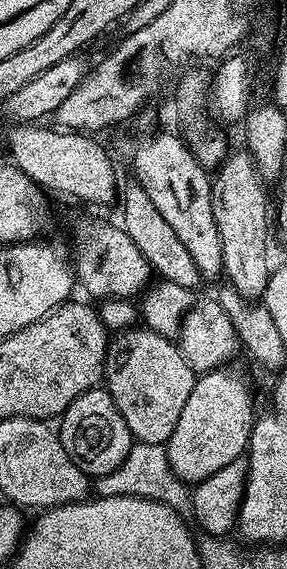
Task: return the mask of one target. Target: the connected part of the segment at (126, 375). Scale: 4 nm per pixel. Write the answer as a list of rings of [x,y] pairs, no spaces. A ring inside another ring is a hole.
[[[131,329],[119,334],[112,343],[112,358],[104,372],[104,383],[114,399],[116,409],[124,417],[131,436],[139,443],[160,443],[165,445],[172,437],[172,429],[176,429],[176,421],[180,421],[180,412],[188,402],[188,393],[192,393],[192,385],[196,372],[184,361],[177,343],[168,341],[160,333],[149,329]]]

